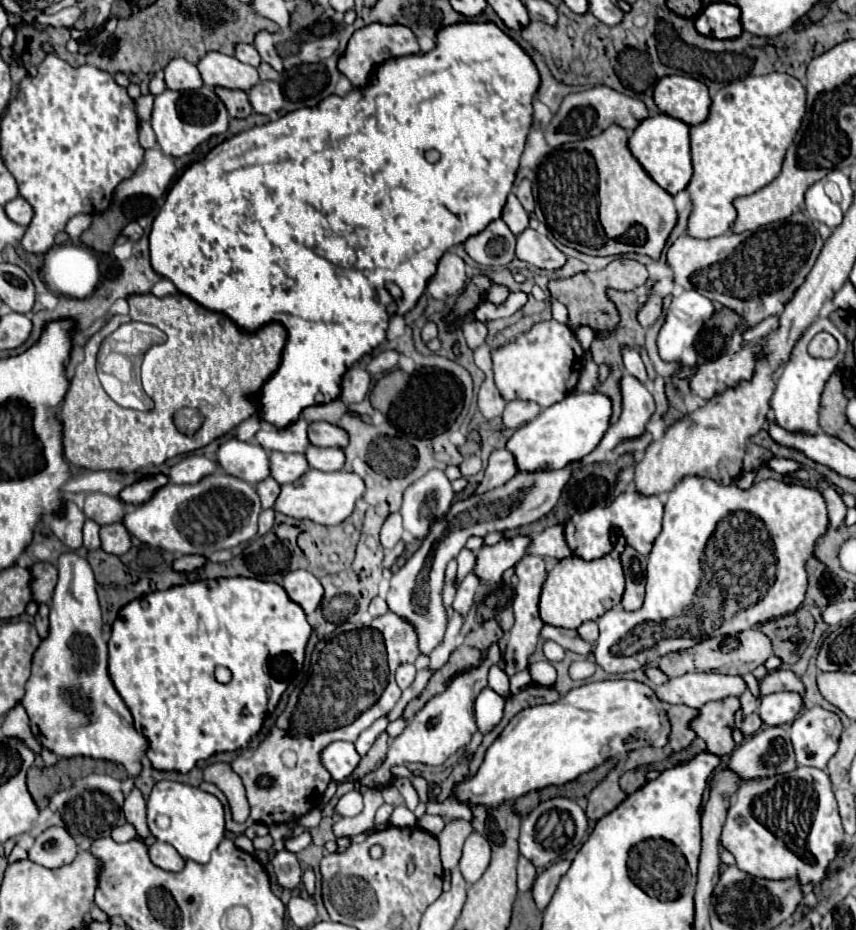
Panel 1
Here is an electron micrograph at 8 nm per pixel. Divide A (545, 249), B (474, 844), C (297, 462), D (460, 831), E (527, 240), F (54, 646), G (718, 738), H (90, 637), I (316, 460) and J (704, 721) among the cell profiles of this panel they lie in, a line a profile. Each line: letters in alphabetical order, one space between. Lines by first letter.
A E
B
C
D
F H
G J
I

